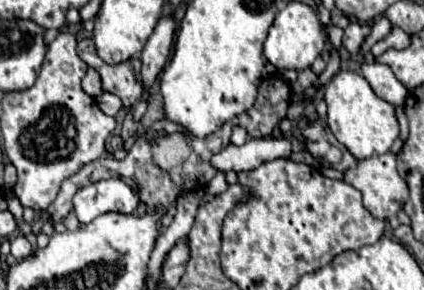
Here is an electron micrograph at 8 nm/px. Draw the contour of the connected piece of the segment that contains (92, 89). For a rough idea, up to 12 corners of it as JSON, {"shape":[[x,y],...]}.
{"shape":[[95,69],[83,77],[83,91],[97,99],[103,93]]}

